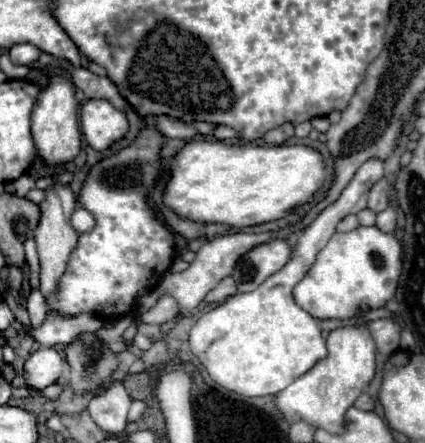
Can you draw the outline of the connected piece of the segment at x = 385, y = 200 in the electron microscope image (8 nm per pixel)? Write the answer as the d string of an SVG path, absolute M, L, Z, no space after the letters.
M387 178L379 180L379 184L375 184L375 188L371 188L371 196L369 196L369 210L373 212L383 212L389 206L389 198L391 198L391 182Z

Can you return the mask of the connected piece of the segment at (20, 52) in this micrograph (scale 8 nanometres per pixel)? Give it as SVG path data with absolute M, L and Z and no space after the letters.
M15 44L9 50L9 58L13 64L31 64L39 58L39 48L35 48L33 44Z

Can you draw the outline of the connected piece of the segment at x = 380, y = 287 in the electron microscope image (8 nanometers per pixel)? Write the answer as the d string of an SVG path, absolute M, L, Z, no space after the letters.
M359 226L345 234L335 232L319 252L311 272L295 286L293 296L297 304L317 320L347 320L365 308L383 308L395 298L399 276L403 272L401 254L403 248L399 240L377 226Z

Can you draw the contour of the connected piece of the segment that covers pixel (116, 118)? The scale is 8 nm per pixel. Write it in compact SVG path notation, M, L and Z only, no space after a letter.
M87 100L81 108L81 130L87 144L103 152L129 132L129 122L107 100Z

